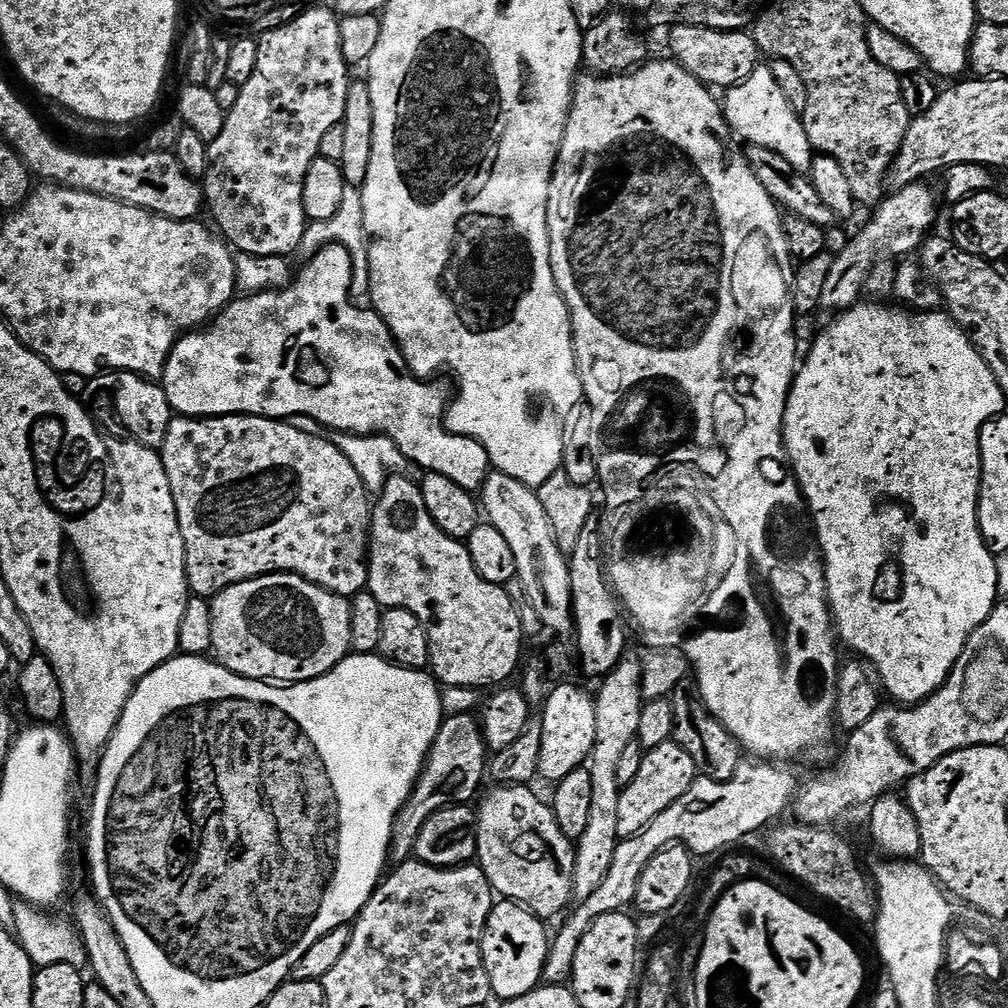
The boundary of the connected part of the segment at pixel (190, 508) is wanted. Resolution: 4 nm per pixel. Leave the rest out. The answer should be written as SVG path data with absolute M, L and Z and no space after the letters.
M177 415L166 430L163 448L159 449L160 461L164 464L166 478L170 478L170 494L174 494L174 506L178 510L178 526L186 554L186 578L188 590L193 596L211 598L222 590L243 580L253 580L256 576L269 576L271 572L292 572L306 578L339 596L353 597L365 591L368 586L368 554L370 551L370 529L374 500L362 486L358 470L354 470L346 459L346 454L338 450L321 436L302 434L294 430L290 422L273 420L271 416L205 416L193 418Z

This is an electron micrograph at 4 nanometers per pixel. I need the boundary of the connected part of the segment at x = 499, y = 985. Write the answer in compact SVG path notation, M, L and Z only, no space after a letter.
M501 899L493 903L482 938L482 958L497 1001L516 1000L534 991L536 983L541 983L550 943L550 932L544 928L547 928L545 921L513 900Z

